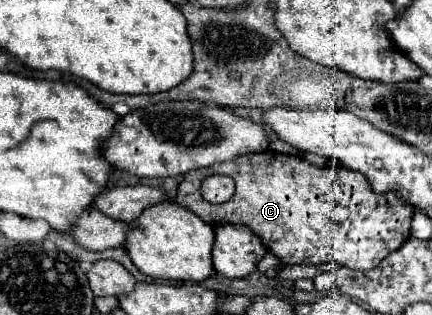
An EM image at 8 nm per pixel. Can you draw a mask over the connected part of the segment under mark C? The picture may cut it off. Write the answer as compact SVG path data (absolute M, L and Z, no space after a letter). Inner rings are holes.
M275 151L249 153L243 157L235 157L233 161L223 161L193 171L179 183L175 201L191 209L197 217L201 217L209 225L223 225L223 223L247 225L261 239L265 249L273 253L277 259L281 259L285 265L339 263L359 271L377 267L389 253L399 249L411 235L411 219L413 219L413 207L407 205L405 199L397 197L395 191L375 193L367 177L363 177L357 171L347 169L338 163L317 167L309 165L301 157L283 155ZM213 173L227 175L235 181L233 197L219 205L205 201L201 195L201 181Z

